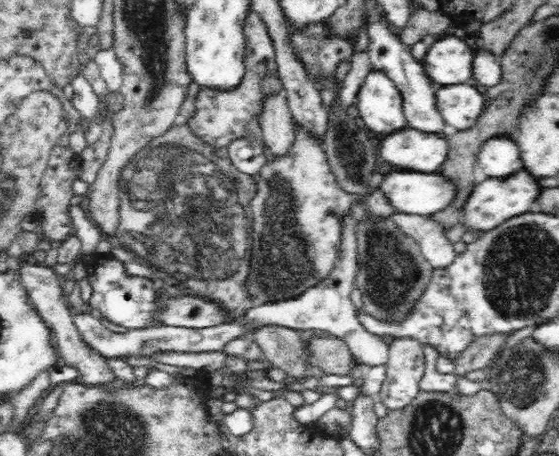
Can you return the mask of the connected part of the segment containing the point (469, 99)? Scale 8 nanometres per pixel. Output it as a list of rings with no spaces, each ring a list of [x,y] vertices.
[[[469,82],[437,86],[435,103],[445,123],[458,131],[475,125],[484,105],[484,94]]]

